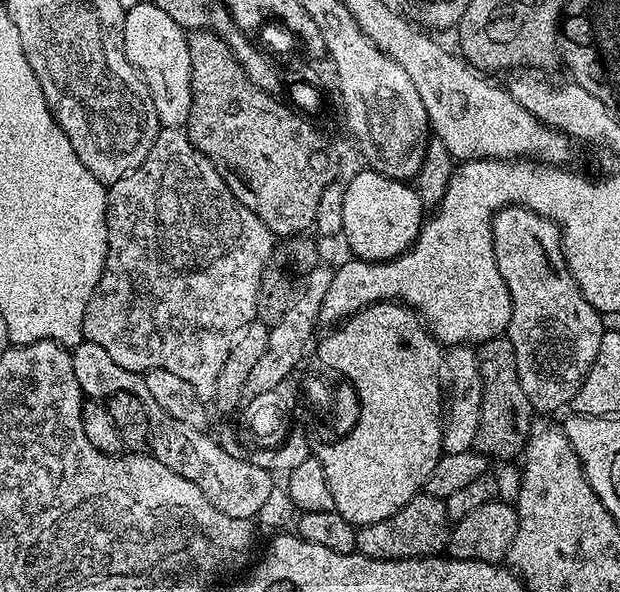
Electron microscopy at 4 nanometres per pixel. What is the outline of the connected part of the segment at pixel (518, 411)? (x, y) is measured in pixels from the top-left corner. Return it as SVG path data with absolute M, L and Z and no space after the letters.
M508 336L492 338L476 347L479 376L483 384L483 404L479 412L479 432L473 441L479 454L490 460L513 458L522 453L529 437L535 411L523 392L519 368L515 364L515 348Z

